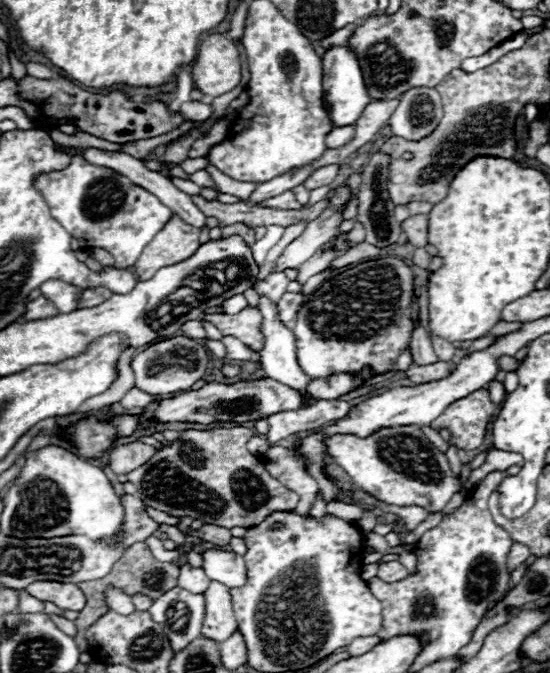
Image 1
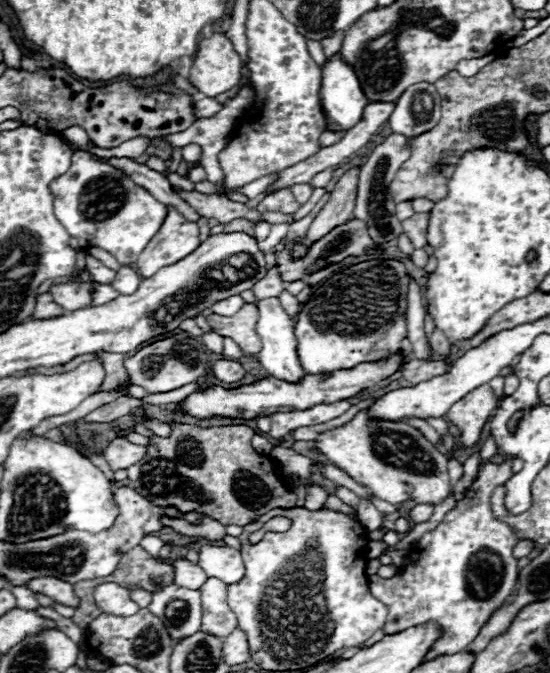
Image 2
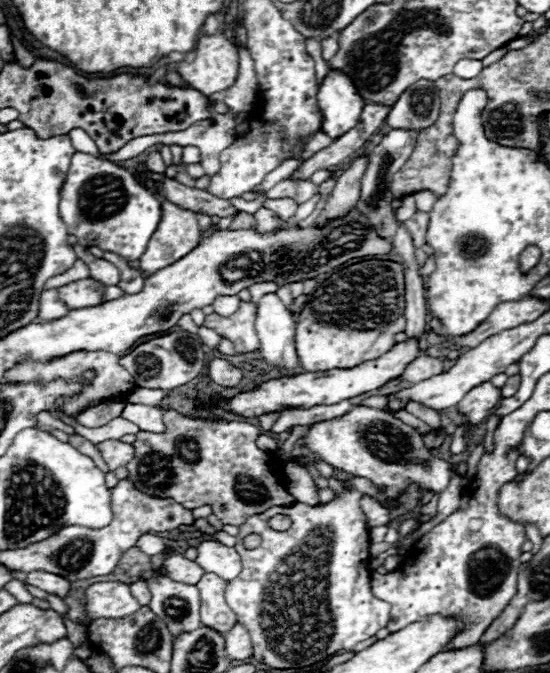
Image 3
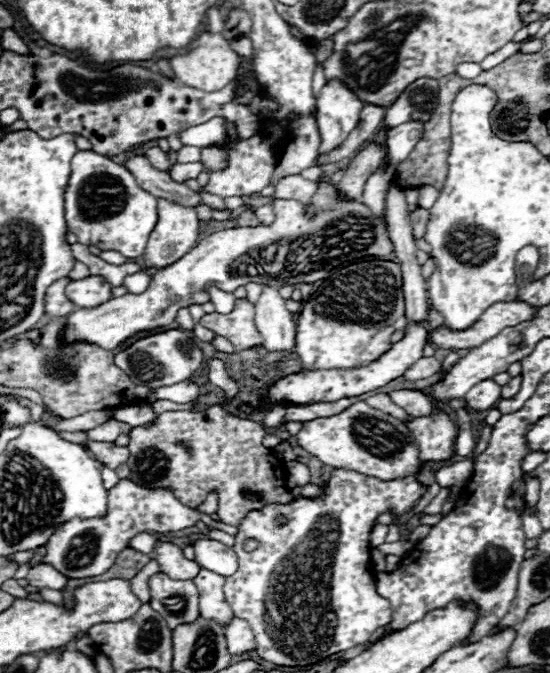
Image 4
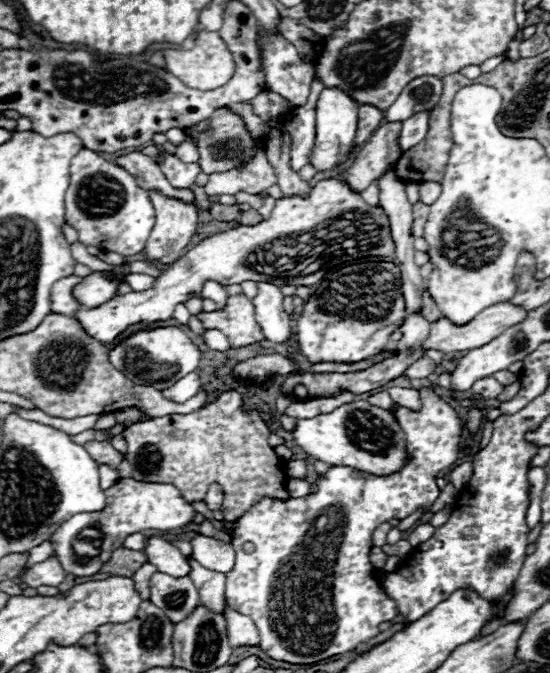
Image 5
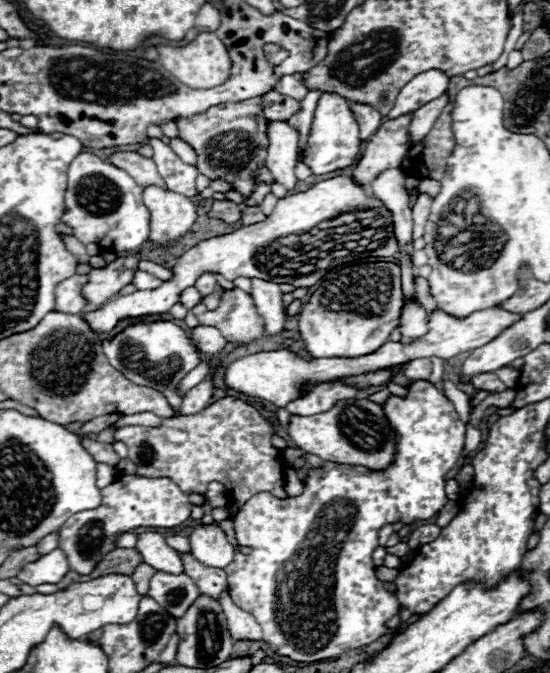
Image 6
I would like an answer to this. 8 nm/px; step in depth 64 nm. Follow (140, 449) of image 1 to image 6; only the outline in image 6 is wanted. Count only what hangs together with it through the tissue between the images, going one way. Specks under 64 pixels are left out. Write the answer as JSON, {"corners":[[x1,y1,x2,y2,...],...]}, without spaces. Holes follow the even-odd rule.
{"corners":[[84,438,82,446,88,450,88,454,92,454,92,458,96,462,102,462,108,466,116,466,120,462,120,456,114,452,112,444,102,444,102,442,94,442,94,440]]}

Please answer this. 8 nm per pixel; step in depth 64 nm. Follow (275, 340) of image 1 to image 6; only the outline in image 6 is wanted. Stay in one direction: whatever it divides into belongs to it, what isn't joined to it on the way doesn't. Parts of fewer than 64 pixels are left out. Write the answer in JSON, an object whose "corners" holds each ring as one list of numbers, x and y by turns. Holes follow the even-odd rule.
{"corners":[[252,278,252,298,258,314,264,318,264,332,268,336,282,334,286,330,286,312,282,306,280,286]]}

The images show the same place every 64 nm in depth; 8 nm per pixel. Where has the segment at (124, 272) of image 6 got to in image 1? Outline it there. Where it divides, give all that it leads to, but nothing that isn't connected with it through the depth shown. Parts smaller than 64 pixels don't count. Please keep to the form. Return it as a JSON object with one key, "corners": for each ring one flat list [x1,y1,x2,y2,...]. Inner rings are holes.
{"corners":[[48,280,44,284,40,284,40,292,42,296,46,296,60,312,72,312,78,308,78,300,82,296,82,290,66,284,62,280]]}

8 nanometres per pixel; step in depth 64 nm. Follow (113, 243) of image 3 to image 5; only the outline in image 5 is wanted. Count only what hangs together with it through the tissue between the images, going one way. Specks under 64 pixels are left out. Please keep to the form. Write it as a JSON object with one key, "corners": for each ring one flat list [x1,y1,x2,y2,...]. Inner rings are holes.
{"corners":[[80,150,78,156,72,158,70,164,70,186,66,190,66,224,70,224,78,232,78,240,86,246,98,246,102,250,112,250,122,256,140,254,146,246,146,240,152,232,156,214,150,202,148,190,142,190,134,176,128,174,122,166,104,160,92,150]]}

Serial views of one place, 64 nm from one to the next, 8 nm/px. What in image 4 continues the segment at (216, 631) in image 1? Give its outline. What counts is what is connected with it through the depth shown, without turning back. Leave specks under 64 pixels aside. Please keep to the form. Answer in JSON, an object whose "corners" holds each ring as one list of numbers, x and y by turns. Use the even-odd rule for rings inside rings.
{"corners":[[200,570,198,578,194,580,200,592,200,616,206,620,214,620,222,626,228,626,234,618,226,598,224,598,224,578,220,574,212,574,208,570]]}

